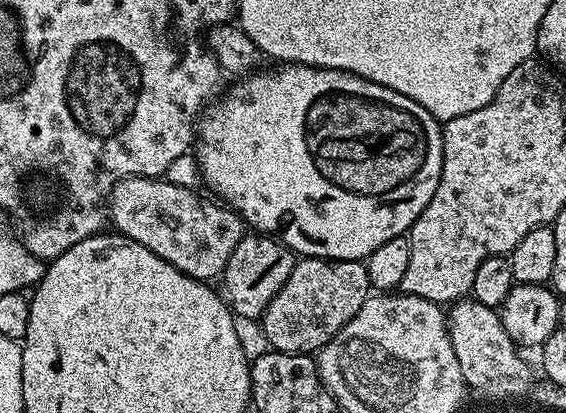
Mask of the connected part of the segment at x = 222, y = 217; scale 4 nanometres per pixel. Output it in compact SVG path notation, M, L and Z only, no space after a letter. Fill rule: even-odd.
M130 176L119 180L111 190L107 199L107 214L120 235L127 236L131 241L139 242L153 254L176 266L186 276L204 282L220 277L231 252L246 235L247 225L242 216L230 208L214 202L203 202L192 188L174 184L166 178Z

